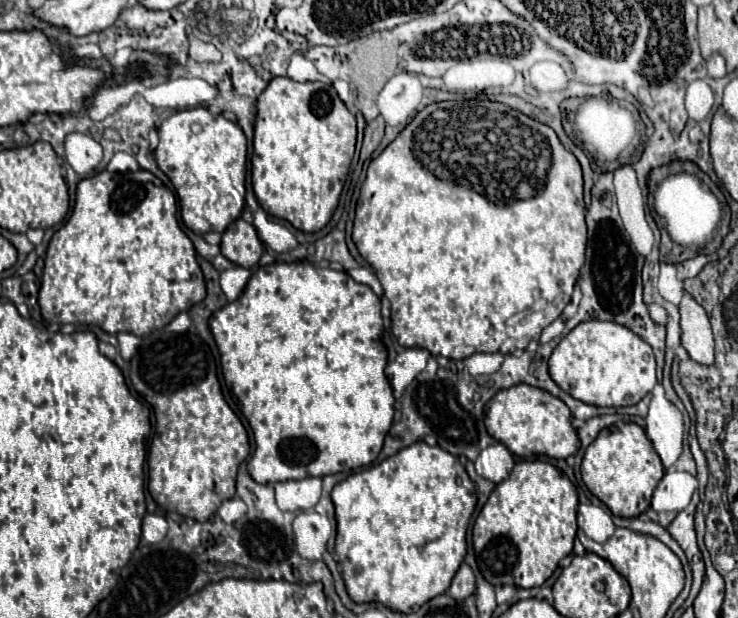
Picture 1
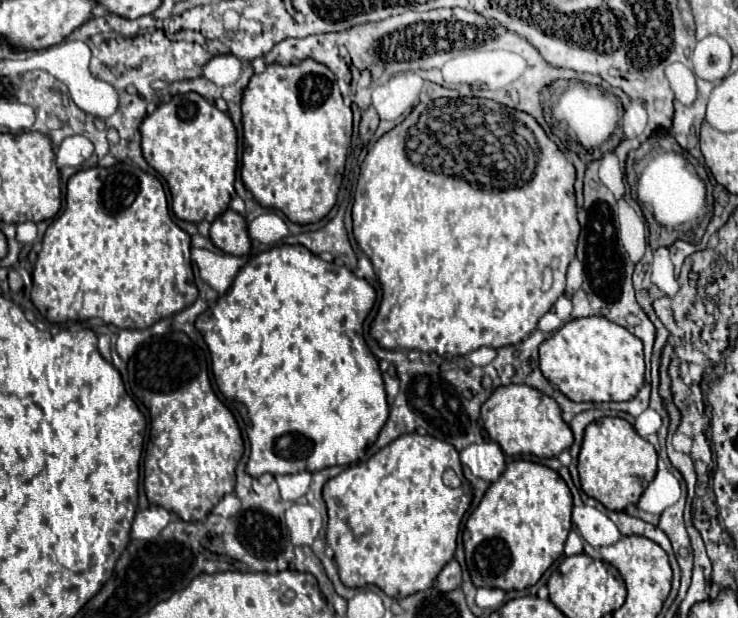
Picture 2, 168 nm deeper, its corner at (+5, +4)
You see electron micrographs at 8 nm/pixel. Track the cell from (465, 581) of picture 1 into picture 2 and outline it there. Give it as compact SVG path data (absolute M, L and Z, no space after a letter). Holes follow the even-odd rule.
M453 558L443 570L441 570L441 574L437 576L437 588L441 590L441 592L451 592L451 590L455 590L455 588L459 588L461 586L461 566L459 566L459 562Z

